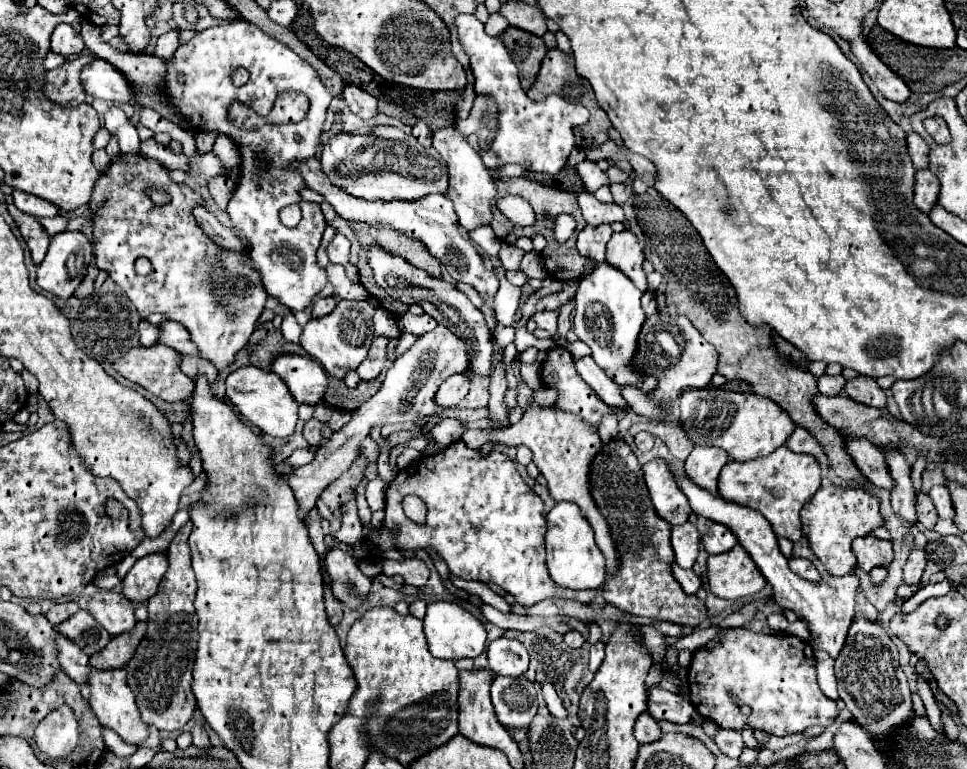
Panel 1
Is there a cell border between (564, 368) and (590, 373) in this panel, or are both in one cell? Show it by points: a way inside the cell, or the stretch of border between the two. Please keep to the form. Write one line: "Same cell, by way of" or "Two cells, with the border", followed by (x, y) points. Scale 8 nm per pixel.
Two cells, with the border (575, 361), (575, 369), (578, 371), (583, 383), (586, 383), (591, 388), (595, 397), (598, 397), (599, 401), (603, 402), (603, 405), (610, 408)

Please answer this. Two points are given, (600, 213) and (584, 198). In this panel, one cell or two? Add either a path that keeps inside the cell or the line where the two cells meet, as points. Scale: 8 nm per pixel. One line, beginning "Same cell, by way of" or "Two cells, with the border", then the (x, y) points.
Same cell, by way of (591, 208)

